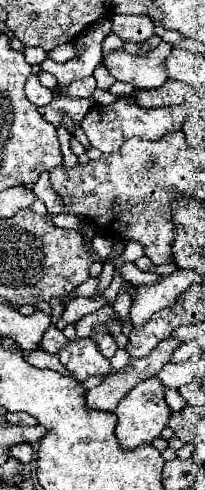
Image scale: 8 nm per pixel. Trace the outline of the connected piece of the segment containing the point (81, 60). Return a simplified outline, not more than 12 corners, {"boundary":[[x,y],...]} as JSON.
{"boundary":[[105,16],[73,40],[77,56],[59,64],[47,58],[41,70],[57,88],[91,76],[103,60],[101,44],[111,34]]}

